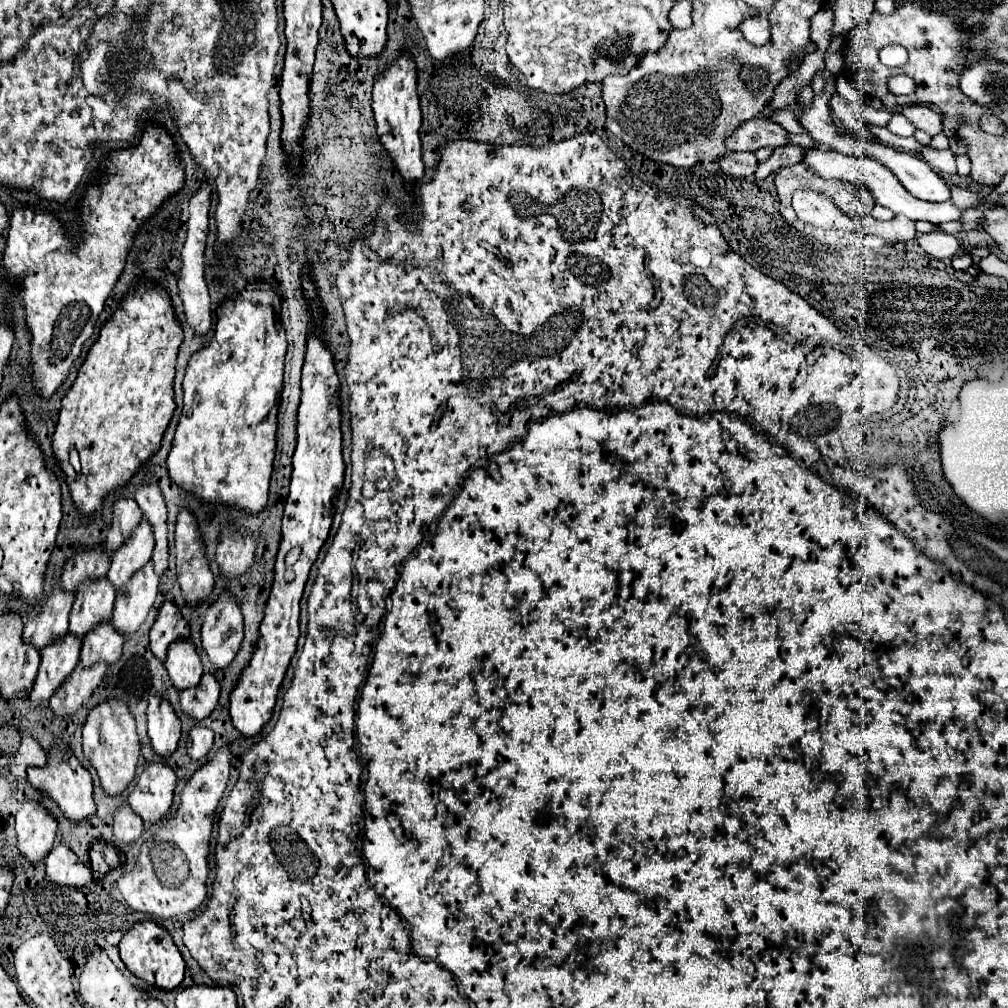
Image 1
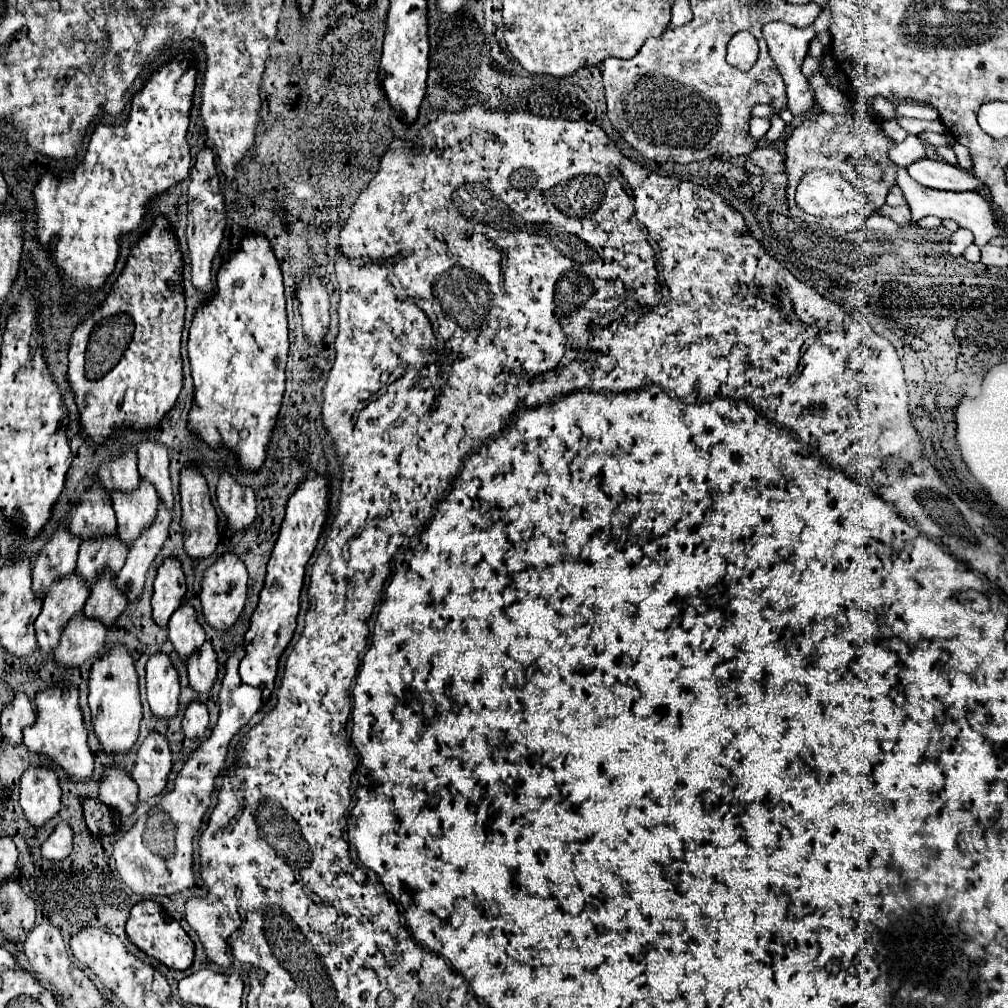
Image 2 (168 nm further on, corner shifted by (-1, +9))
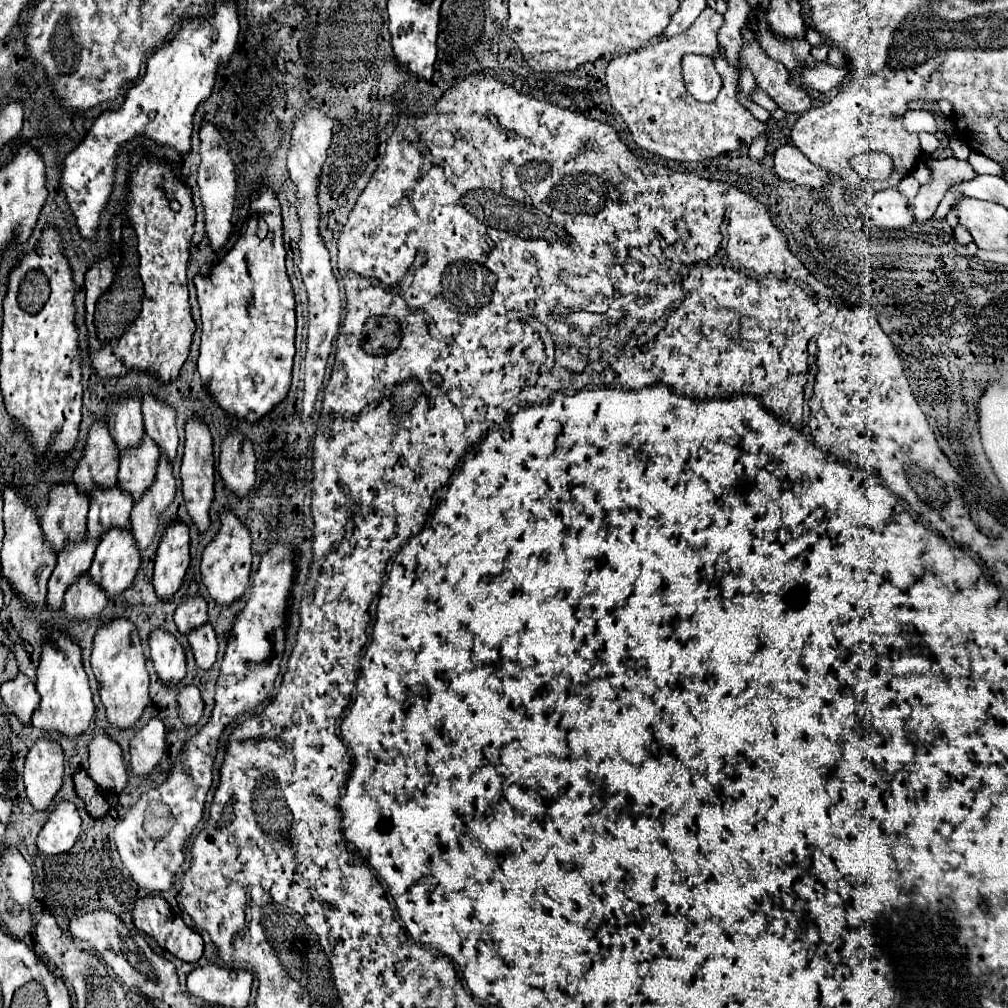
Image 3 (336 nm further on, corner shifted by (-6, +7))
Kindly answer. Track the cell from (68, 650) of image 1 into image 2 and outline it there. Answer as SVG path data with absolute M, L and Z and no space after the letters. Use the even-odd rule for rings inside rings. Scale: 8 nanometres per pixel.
M74 571L74 575L66 575L66 579L58 579L54 587L48 589L42 605L42 613L38 615L34 627L38 637L38 647L42 651L54 651L66 621L82 611L84 601L88 597L88 587L84 579Z

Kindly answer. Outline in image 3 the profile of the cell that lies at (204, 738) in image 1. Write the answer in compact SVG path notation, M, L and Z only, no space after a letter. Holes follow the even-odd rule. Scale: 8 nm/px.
M193 685L183 687L177 701L179 701L179 717L181 717L181 721L185 725L189 725L189 727L197 725L199 719L203 717L203 711L205 711L205 703L201 699L199 689L193 687Z

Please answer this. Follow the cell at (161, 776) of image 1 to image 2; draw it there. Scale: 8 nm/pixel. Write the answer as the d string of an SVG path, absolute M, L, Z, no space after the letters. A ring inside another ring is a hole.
M150 731L144 743L136 751L136 761L132 767L132 777L138 783L140 801L162 793L172 767L172 753L168 741L158 731Z

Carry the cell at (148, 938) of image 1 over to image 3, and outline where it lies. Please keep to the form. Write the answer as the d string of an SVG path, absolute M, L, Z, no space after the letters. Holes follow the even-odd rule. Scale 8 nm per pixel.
M149 895L149 897L143 897L143 899L137 899L135 903L135 909L133 909L133 925L147 933L149 937L153 937L161 949L169 951L171 955L175 955L177 959L185 961L185 963L197 963L203 955L203 939L197 931L189 929L183 919L179 915L175 915L175 911L171 909L171 905L159 897L159 895Z

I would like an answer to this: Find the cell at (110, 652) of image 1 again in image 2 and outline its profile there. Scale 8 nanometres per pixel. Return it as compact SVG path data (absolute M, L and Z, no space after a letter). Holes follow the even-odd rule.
M104 571L98 575L98 581L90 587L90 595L84 605L86 617L100 619L106 627L114 625L114 619L124 611L128 599L124 591L116 585L116 575L110 571Z

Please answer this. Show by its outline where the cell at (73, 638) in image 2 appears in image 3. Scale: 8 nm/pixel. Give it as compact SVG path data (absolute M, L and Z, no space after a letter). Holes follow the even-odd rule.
M83 575L75 585L69 587L65 595L65 611L71 619L89 621L103 615L107 607L107 597L101 587L93 585L89 575Z

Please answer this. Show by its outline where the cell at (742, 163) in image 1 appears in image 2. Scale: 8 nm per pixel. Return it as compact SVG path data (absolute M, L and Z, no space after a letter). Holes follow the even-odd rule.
M762 147L756 149L752 155L748 155L758 167L762 167L766 173L784 173L786 171L786 161L784 155L774 149L774 147Z

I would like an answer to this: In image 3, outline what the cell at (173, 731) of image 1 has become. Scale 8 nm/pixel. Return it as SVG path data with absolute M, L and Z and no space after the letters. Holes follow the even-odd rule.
M155 629L149 639L151 647L151 661L159 675L159 679L167 685L177 685L185 679L185 653L179 641L163 629Z

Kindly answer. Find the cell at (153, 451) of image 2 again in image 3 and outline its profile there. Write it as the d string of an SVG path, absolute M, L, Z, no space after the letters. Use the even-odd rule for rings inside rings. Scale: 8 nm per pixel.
M149 393L143 397L143 421L145 435L151 437L159 449L173 463L177 457L177 429L175 429L175 409L167 403L159 403Z

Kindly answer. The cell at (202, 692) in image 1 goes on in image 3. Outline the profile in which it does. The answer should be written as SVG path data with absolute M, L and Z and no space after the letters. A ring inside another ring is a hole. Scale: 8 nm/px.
M207 623L207 625L191 631L187 635L187 639L191 643L197 665L203 671L209 671L215 665L215 659L217 659L217 637L215 637L213 627Z

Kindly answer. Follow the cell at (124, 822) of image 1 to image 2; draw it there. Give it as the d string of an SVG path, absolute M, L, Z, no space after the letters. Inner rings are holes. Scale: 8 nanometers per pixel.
M108 767L98 783L98 799L114 807L120 817L130 817L138 805L138 789L126 769Z

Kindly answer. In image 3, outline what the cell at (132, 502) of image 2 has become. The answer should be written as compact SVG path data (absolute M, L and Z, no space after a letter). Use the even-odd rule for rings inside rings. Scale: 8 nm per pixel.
M143 437L143 443L139 447L123 451L121 455L119 489L129 493L135 503L155 481L161 451L149 437Z

